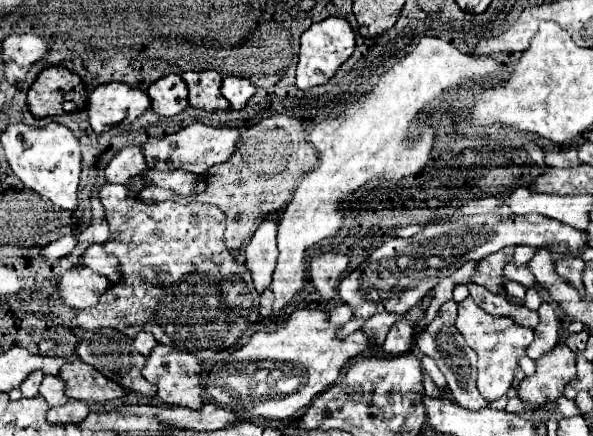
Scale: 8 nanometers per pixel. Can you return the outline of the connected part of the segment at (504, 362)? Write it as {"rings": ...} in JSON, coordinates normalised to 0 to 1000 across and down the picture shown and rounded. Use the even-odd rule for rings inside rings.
{"rings":[[[786,681],[772,695],[772,732],[769,755],[779,764],[786,791],[806,814],[806,897],[816,915],[836,920],[847,911],[867,874],[867,851],[874,846],[874,823],[887,814],[890,791],[901,782],[901,759],[870,741],[863,727],[830,727],[811,709],[796,686]]]}

